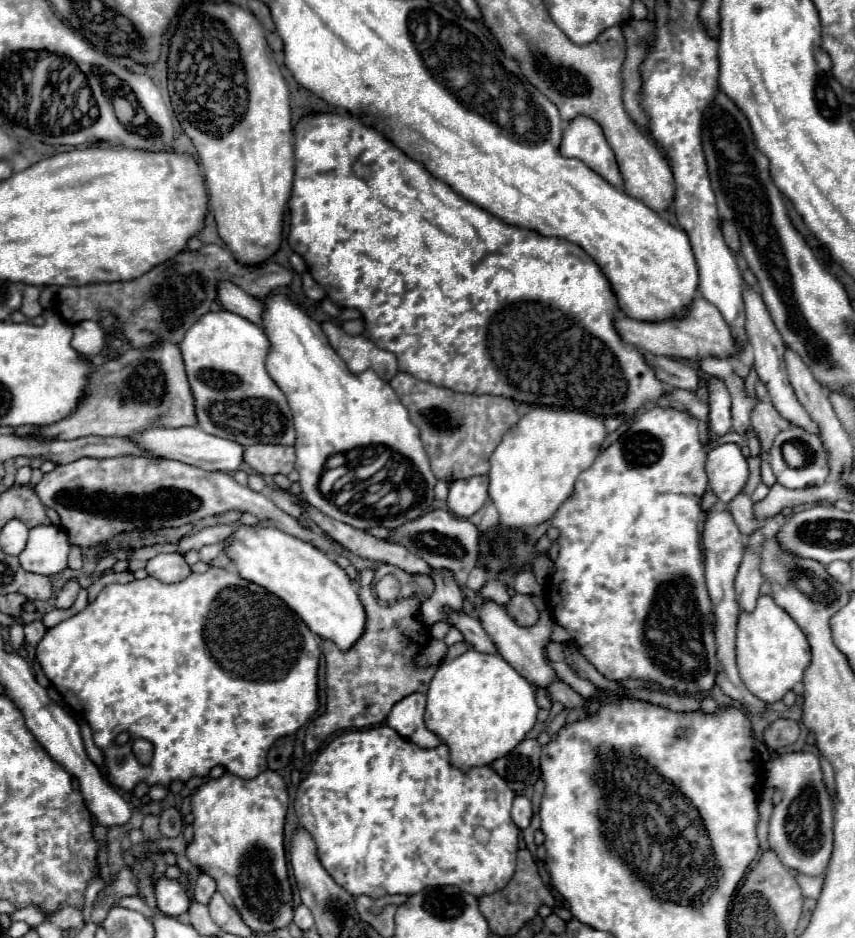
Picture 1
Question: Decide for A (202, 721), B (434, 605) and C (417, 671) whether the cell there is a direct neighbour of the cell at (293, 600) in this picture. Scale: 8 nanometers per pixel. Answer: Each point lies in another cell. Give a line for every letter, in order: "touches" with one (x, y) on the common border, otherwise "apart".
A: touches (281, 599)
B: apart
C: touches (363, 628)

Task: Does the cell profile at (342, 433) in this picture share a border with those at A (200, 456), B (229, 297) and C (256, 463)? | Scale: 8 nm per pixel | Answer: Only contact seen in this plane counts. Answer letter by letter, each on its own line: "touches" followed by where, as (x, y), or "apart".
A: apart
B: touches (263, 312)
C: touches (295, 457)

